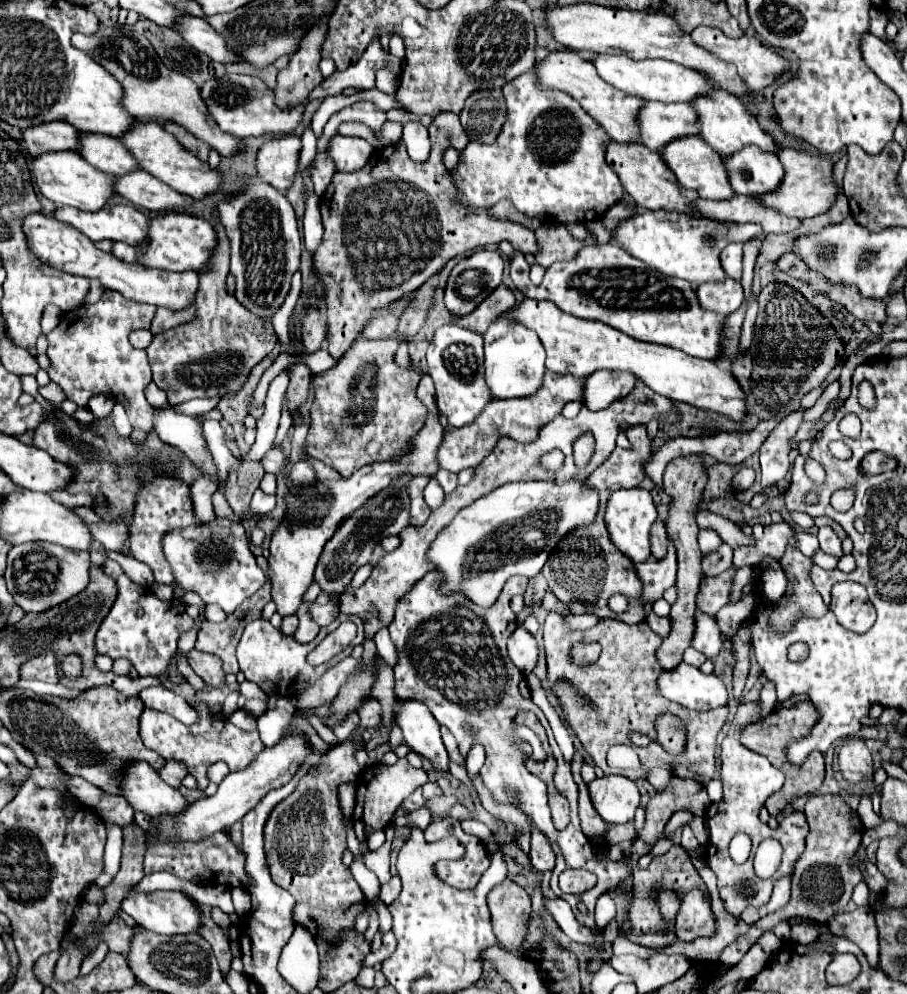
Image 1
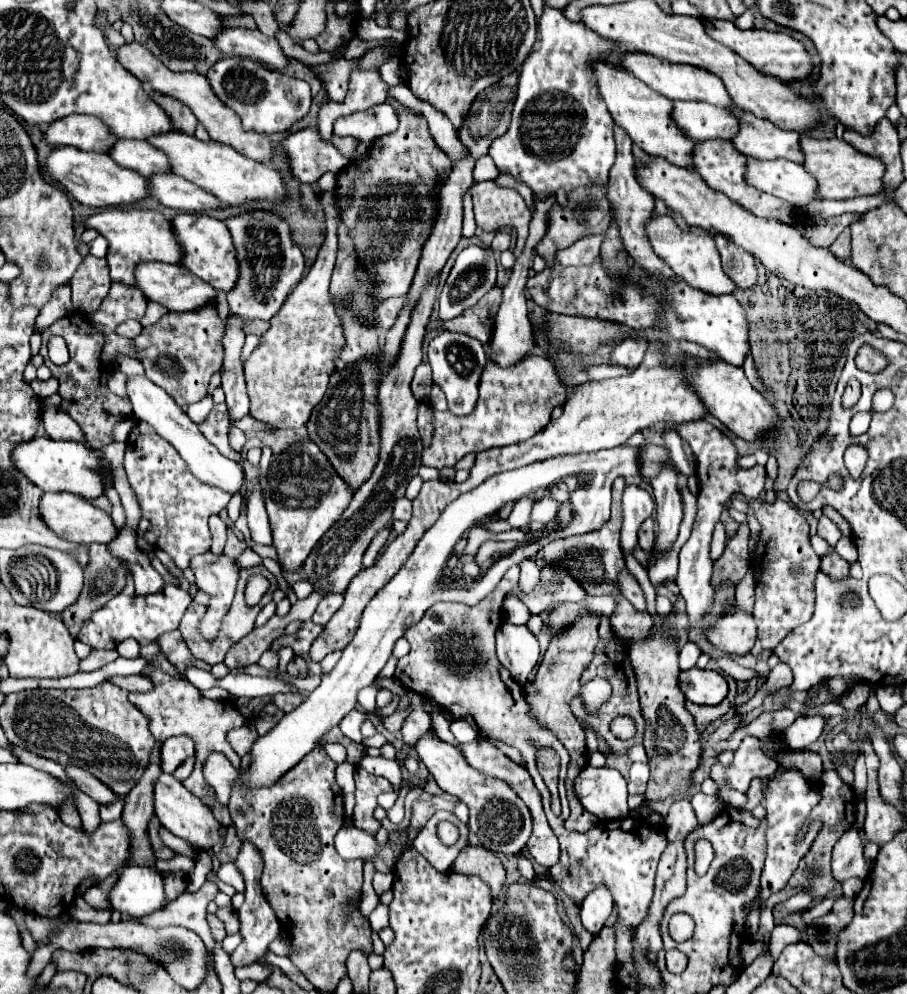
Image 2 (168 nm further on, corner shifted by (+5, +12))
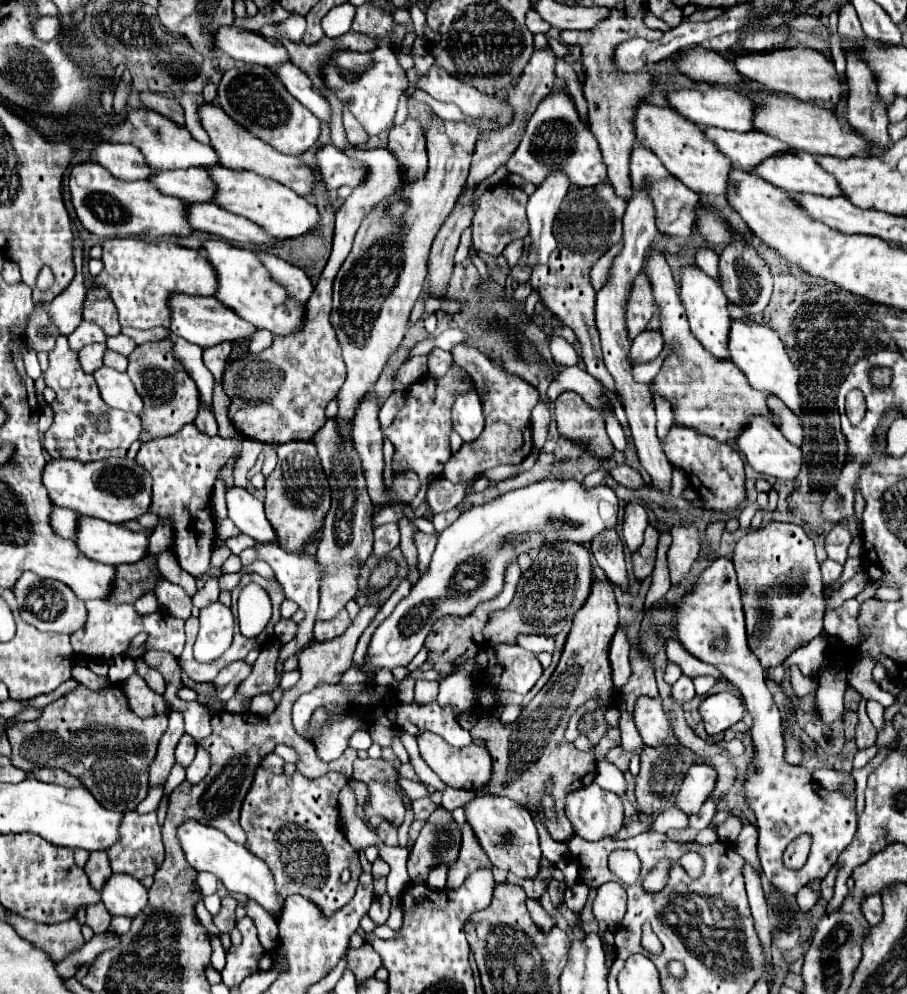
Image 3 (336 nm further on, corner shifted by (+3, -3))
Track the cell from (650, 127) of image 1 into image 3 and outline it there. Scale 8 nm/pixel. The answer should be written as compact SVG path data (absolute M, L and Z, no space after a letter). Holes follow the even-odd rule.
M706 127L704 135L718 145L718 149L732 161L740 163L744 171L756 167L768 157L774 155L784 155L784 153L796 153L790 149L790 145L778 141L776 137L770 137L760 131L750 131L750 133L738 133L738 131L728 131L728 129L718 129L718 127Z

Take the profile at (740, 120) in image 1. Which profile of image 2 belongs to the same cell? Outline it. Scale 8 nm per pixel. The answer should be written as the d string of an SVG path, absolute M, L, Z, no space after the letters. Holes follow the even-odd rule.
M740 110L736 118L740 120L740 132L736 132L732 144L738 148L740 154L760 160L786 158L802 164L798 132L776 128L776 124L752 116L752 112L744 112L744 110Z

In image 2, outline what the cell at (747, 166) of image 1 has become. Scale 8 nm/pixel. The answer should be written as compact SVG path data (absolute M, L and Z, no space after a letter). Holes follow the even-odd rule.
M748 158L746 180L754 188L794 206L806 206L816 198L816 180L800 164L792 164L790 160Z

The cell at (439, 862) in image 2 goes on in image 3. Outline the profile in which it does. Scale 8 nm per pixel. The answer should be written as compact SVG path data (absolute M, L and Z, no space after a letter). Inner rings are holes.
M444 865L434 867L434 871L430 871L430 877L428 877L428 887L434 887L438 891L446 889L446 873L448 873L448 869Z

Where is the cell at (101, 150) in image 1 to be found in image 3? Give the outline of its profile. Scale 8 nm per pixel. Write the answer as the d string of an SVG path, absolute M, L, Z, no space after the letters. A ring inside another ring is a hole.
M178 169L178 171L156 171L150 181L166 195L184 199L188 203L212 203L218 191L206 169Z

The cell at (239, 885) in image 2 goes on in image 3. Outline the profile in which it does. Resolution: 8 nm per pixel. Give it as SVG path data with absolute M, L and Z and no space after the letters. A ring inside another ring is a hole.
M250 899L246 901L246 913L248 913L248 917L254 921L254 925L258 929L258 939L260 939L262 947L266 949L266 953L270 953L278 945L276 919L272 919L264 909L260 909L258 903L254 905Z

